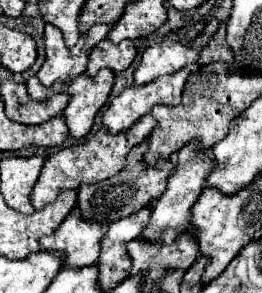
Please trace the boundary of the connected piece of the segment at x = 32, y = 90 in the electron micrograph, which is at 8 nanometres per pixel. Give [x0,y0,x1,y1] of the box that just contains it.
[26,75,62,99]

